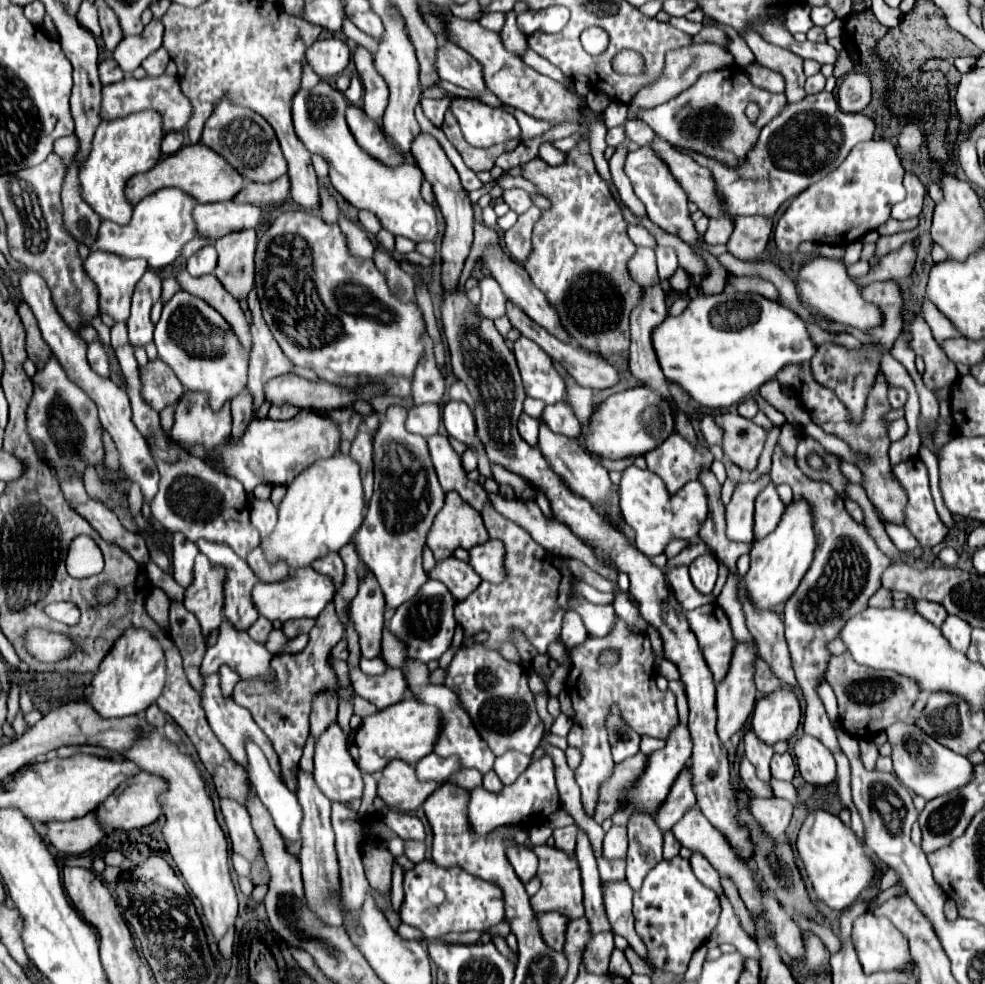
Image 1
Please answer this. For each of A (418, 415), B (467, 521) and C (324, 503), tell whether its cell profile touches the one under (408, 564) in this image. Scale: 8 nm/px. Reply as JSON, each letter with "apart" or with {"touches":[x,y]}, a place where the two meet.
{"A":{"touches":[408,429]},"B":{"touches":[433,518]},"C":{"touches":[363,521]}}

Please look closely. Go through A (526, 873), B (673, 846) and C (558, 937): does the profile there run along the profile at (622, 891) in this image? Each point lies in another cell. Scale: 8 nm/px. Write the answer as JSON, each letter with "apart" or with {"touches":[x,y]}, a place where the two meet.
{"A":"apart","B":"apart","C":"apart"}

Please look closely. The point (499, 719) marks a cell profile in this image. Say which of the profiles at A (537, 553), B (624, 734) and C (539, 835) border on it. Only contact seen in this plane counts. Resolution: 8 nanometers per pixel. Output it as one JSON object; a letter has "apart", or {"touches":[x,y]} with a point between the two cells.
{"A":{"touches":[489,648]},"B":"apart","C":"apart"}

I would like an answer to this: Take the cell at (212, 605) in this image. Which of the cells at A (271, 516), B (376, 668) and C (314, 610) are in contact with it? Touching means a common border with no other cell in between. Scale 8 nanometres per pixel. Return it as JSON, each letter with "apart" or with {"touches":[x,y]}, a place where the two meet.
{"A":"apart","B":"apart","C":"apart"}

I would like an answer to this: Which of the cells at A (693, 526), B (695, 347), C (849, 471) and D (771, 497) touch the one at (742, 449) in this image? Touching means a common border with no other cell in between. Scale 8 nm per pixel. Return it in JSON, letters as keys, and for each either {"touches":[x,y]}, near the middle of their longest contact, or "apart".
{"A":"apart","B":{"touches":[723,409]},"C":"apart","D":"apart"}

